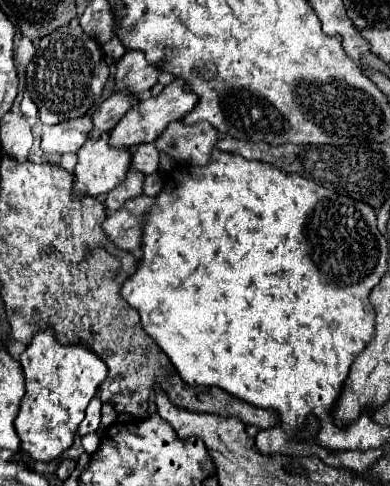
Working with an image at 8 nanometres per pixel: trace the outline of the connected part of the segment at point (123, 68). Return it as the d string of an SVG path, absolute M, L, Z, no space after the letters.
M127 51L117 61L115 89L139 97L157 83L159 75L161 75L159 67L149 65L141 51Z

